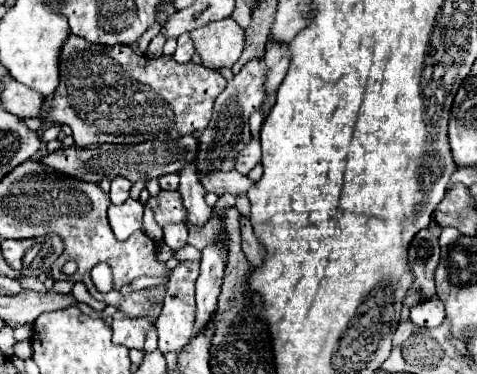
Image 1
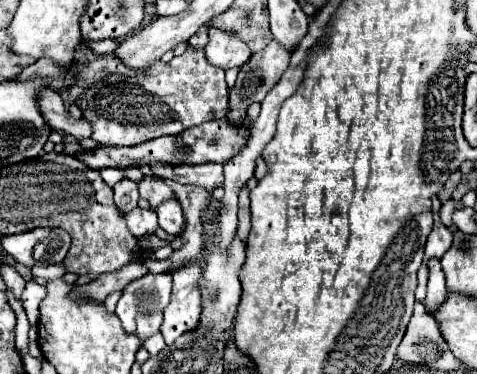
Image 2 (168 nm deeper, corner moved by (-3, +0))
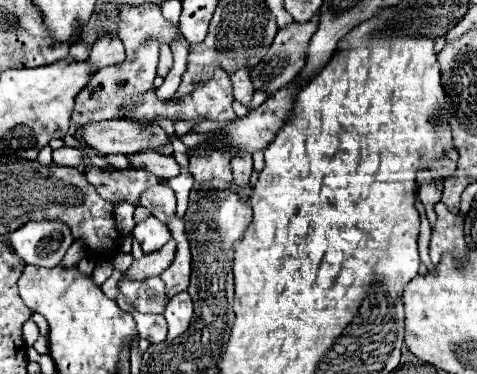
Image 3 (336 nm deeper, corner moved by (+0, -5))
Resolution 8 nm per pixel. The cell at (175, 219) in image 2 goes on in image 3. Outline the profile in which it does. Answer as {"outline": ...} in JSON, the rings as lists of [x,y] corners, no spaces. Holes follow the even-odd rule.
{"outline":[[[157,184],[155,188],[149,188],[149,190],[143,192],[138,205],[145,206],[153,214],[159,214],[159,220],[163,224],[167,224],[167,220],[171,216],[175,216],[177,200],[175,200],[175,192],[169,186]]]}

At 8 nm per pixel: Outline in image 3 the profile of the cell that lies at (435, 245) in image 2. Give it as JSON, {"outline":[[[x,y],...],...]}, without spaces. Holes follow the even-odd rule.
{"outline":[[[439,182],[423,184],[423,186],[419,188],[419,200],[423,202],[423,206],[425,206],[425,210],[427,210],[429,224],[431,224],[431,226],[435,226],[435,222],[437,222],[435,204],[441,200],[441,184],[439,184]]]}

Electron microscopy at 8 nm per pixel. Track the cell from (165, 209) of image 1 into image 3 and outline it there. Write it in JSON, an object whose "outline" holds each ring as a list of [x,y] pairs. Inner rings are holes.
{"outline":[[[89,166],[85,170],[85,176],[97,188],[97,192],[113,204],[119,200],[129,200],[137,206],[141,192],[145,192],[145,188],[159,184],[159,178],[145,170],[101,170],[97,166]]]}

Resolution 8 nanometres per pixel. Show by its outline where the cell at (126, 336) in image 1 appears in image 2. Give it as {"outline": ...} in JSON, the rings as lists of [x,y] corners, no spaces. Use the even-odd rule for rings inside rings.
{"outline":[[[146,273],[124,287],[124,293],[116,305],[116,315],[128,333],[140,335],[144,341],[158,331],[162,323],[162,311],[170,303],[172,275]]]}

